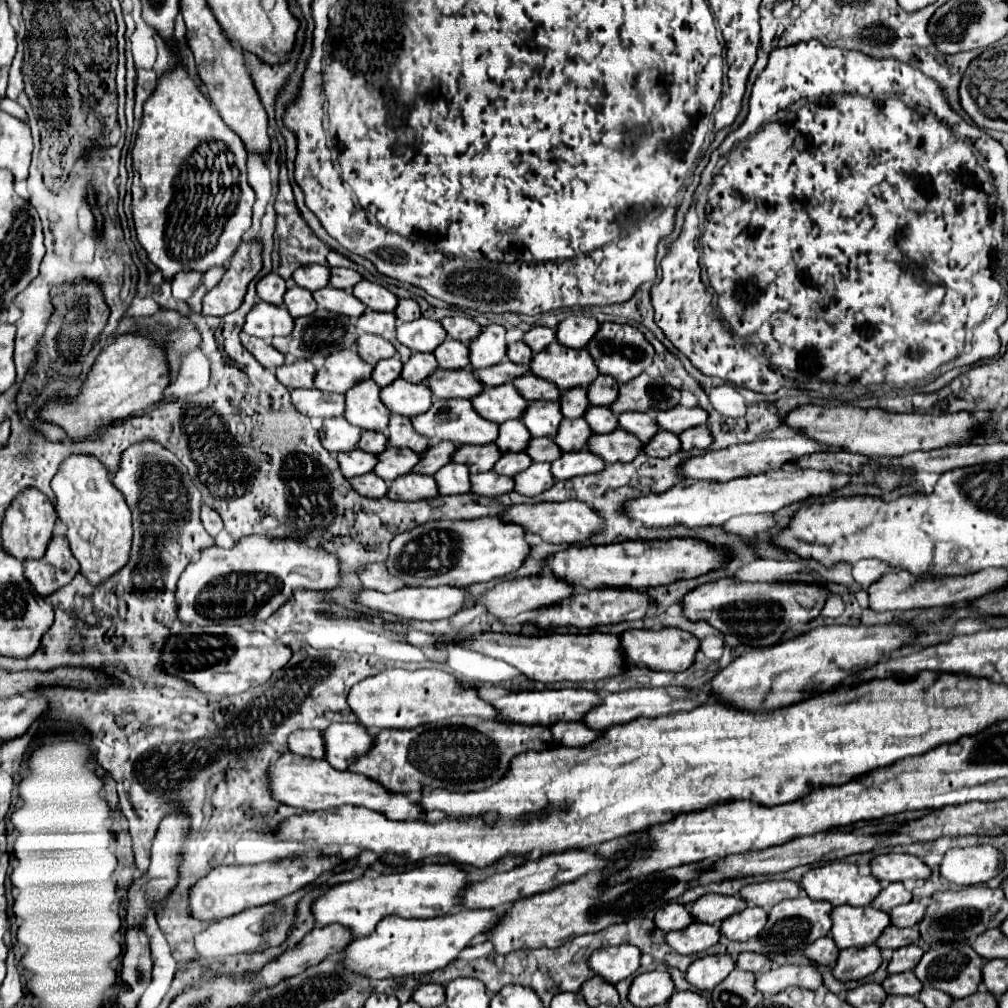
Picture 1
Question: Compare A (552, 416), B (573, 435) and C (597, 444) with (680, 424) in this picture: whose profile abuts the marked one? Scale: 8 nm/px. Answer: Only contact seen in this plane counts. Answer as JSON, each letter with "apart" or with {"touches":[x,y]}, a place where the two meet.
{"A":"apart","B":"apart","C":"apart"}

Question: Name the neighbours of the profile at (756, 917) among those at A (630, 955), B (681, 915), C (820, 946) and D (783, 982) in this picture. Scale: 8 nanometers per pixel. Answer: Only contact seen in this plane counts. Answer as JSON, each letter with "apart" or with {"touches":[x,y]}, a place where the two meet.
{"A":"apart","B":"apart","C":"apart","D":"apart"}

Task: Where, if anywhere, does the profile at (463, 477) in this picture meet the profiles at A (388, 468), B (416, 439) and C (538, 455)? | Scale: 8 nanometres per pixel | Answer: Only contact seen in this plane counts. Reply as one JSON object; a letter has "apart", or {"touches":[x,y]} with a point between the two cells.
{"A":"apart","B":"apart","C":"apart"}

